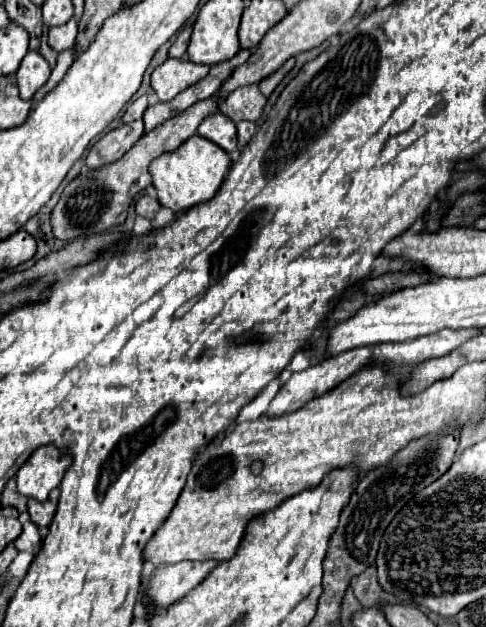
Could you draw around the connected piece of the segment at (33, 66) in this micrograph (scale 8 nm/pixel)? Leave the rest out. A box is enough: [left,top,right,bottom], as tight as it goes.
[16,52,50,100]

